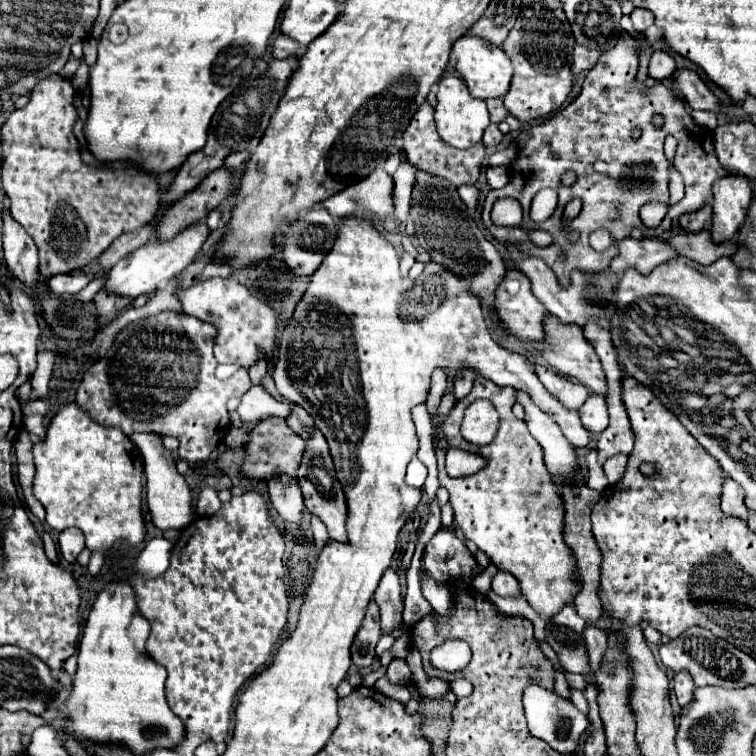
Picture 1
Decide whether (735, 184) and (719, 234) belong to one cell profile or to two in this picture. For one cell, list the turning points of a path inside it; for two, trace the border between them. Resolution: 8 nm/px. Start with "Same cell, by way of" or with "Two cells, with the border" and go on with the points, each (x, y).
Same cell, by way of (737, 196), (728, 220), (724, 233)

